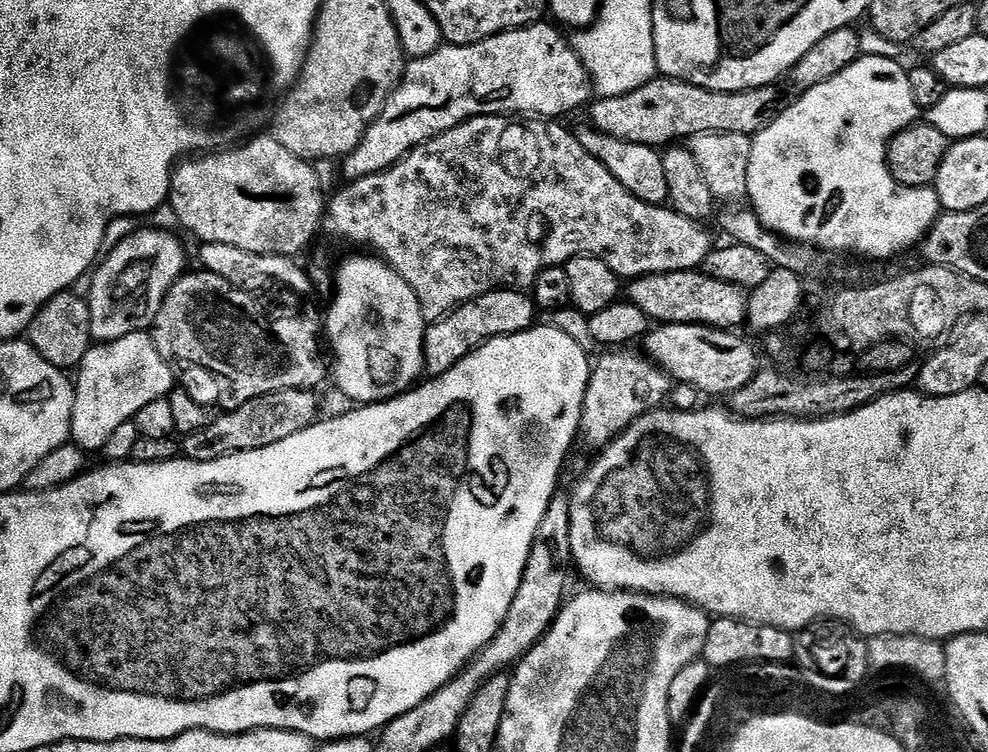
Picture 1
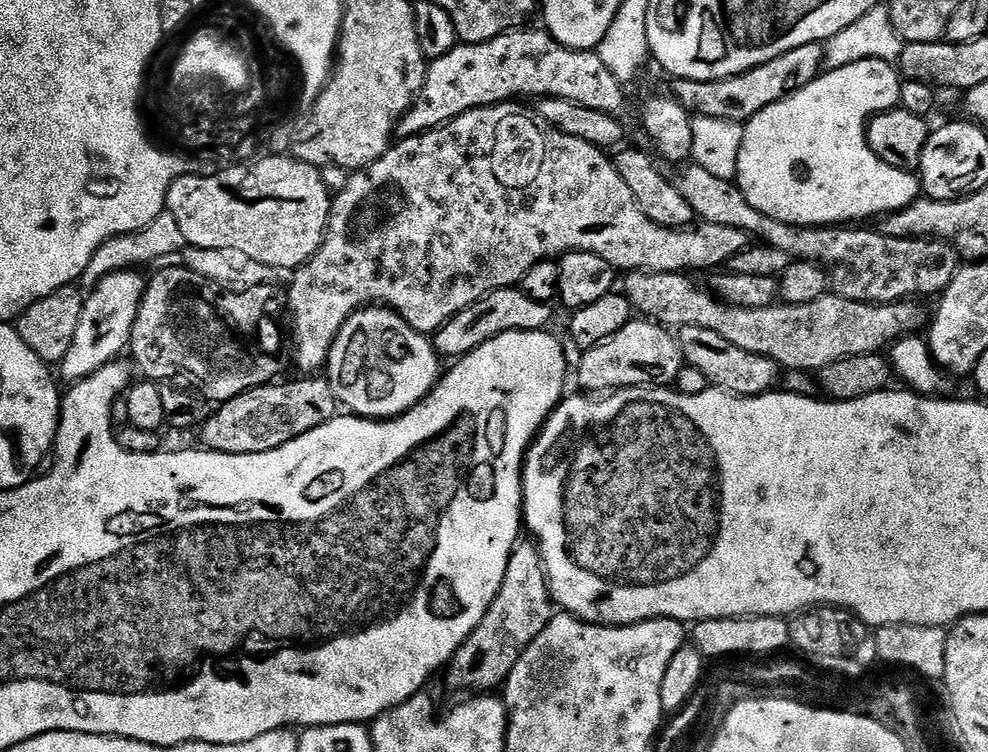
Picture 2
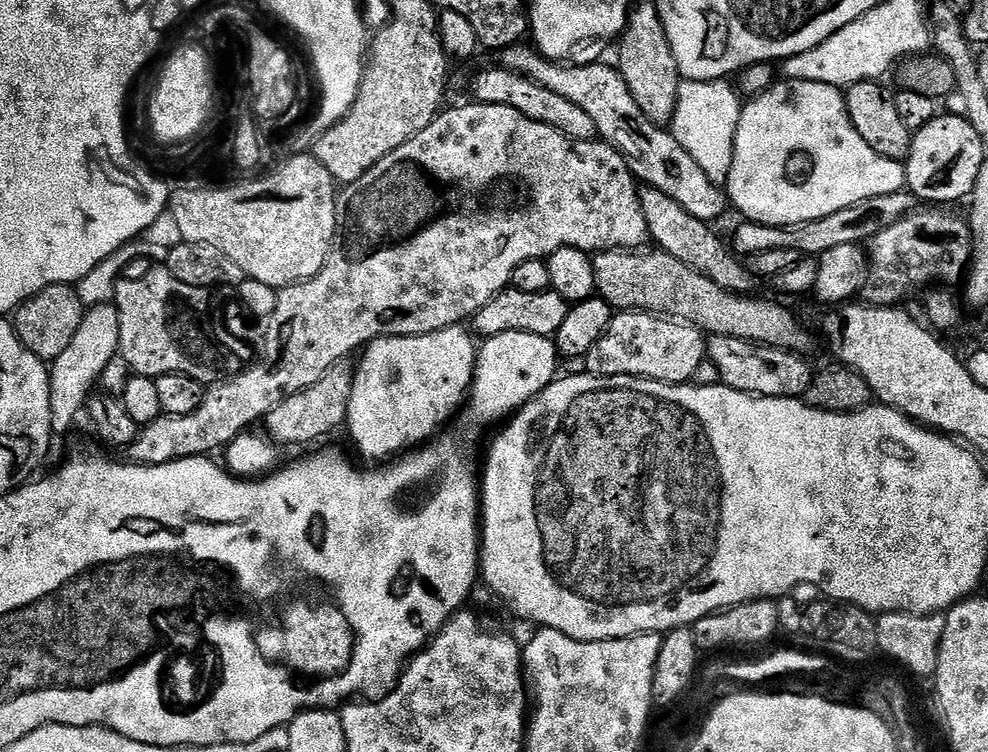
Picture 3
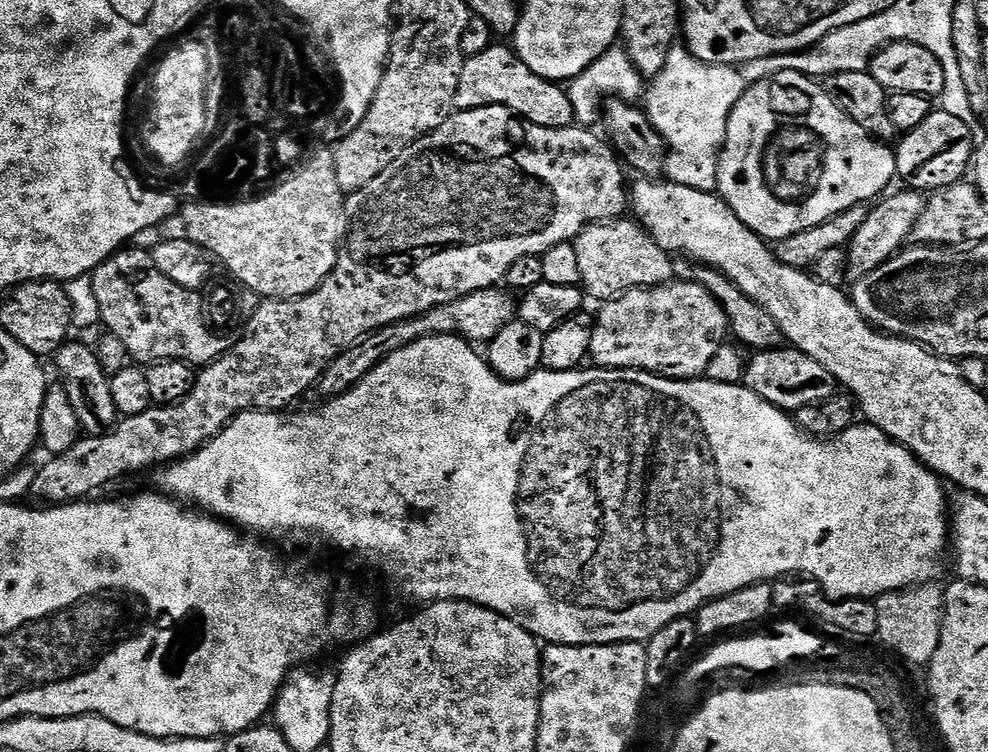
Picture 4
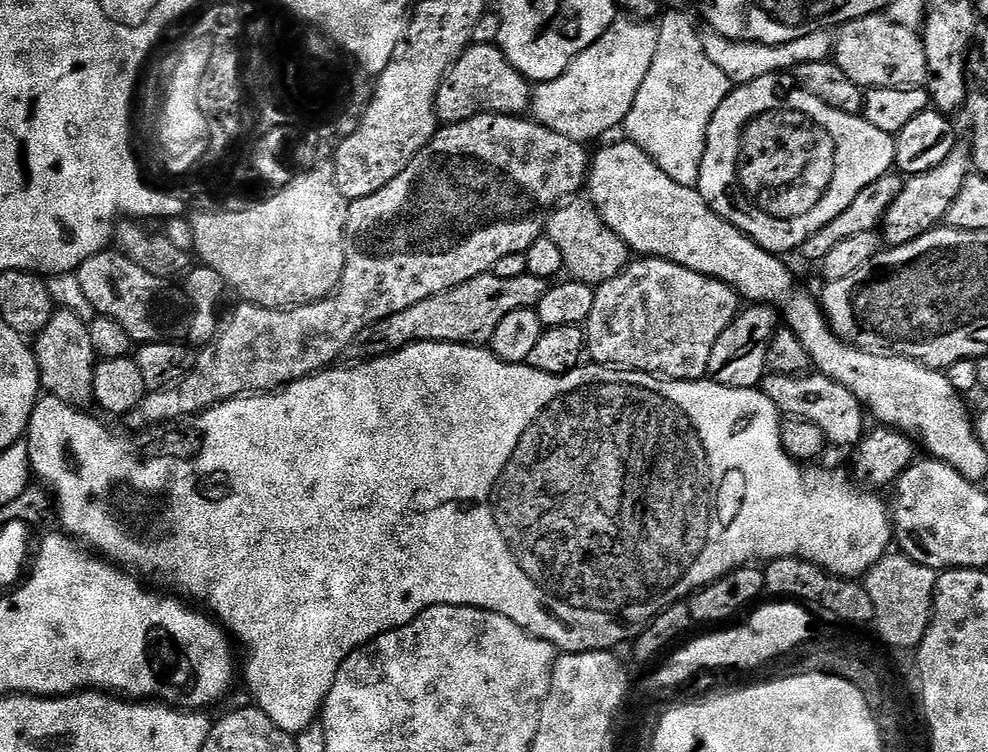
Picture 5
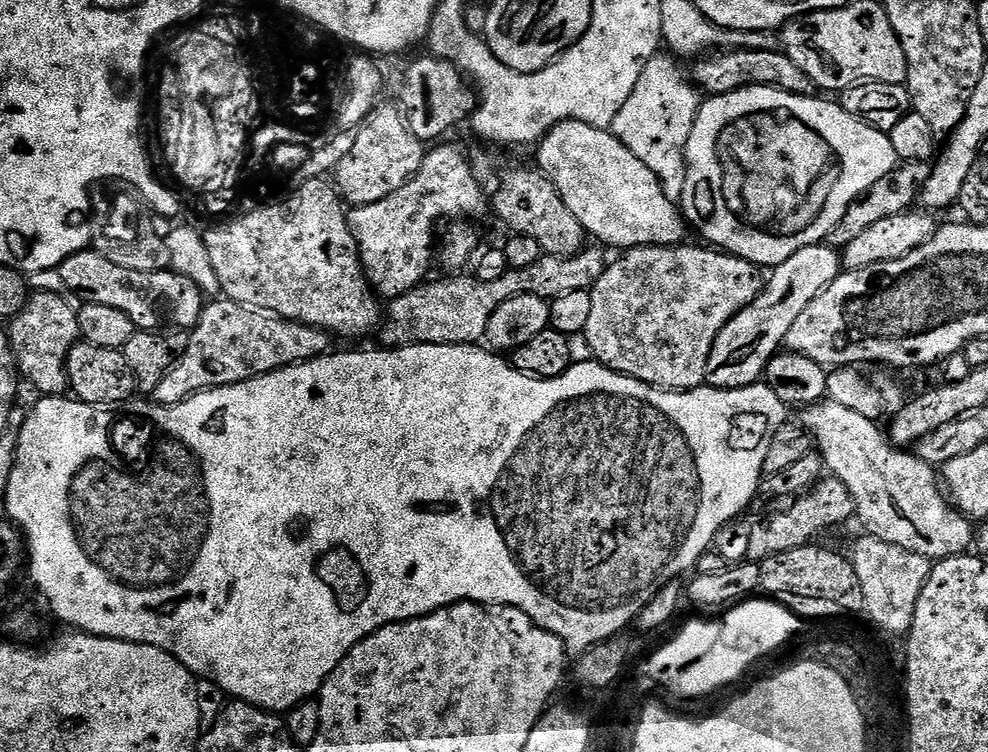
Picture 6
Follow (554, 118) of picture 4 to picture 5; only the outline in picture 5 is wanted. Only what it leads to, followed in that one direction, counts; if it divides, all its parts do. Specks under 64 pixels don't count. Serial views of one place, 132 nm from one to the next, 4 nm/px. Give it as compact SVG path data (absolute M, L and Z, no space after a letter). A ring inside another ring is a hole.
M495 43L476 44L465 48L448 75L441 80L436 94L437 119L444 124L456 123L480 112L517 115L527 109L527 97L522 97L523 79Z

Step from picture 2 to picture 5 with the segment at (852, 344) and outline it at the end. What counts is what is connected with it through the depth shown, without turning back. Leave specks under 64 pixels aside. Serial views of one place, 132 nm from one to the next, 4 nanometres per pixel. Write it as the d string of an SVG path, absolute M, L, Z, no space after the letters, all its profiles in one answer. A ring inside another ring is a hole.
M572 198L564 204L552 217L546 220L546 235L562 250L564 267L567 275L584 284L599 286L624 271L630 263L628 243L607 224L595 204L587 199Z

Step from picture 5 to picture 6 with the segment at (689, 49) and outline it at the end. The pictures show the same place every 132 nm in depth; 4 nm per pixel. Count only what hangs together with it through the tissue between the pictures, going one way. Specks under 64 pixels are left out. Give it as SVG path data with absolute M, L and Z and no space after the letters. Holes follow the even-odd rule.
M671 54L651 56L636 85L623 97L624 105L619 105L616 115L610 120L612 135L620 139L642 163L650 166L660 179L664 193L673 202L684 195L688 177L688 161L684 159L684 152L688 149L688 139L702 103L697 85L689 77L689 81L684 77L680 64L681 61Z

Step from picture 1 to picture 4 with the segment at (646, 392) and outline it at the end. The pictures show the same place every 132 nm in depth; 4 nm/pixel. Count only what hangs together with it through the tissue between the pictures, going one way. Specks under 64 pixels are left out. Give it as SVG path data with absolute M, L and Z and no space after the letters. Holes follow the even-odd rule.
M677 279L670 284L660 284L656 288L632 288L621 296L599 305L600 313L595 313L592 325L592 341L590 342L590 360L597 368L636 368L639 372L653 372L655 376L667 376L670 380L694 380L703 377L710 366L710 358L718 354L718 350L726 342L729 335L728 319L722 306L700 284L693 284L691 279Z

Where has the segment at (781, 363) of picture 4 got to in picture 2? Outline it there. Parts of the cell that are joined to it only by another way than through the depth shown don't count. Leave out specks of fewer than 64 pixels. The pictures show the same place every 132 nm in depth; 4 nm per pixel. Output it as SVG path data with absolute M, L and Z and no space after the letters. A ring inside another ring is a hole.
M686 326L679 329L678 339L685 365L702 370L709 385L734 396L762 396L765 392L773 391L781 379L780 365L770 358L764 358L762 354L750 354L750 350L738 350L738 346L730 346L730 342L714 334L714 330L702 330L702 326Z

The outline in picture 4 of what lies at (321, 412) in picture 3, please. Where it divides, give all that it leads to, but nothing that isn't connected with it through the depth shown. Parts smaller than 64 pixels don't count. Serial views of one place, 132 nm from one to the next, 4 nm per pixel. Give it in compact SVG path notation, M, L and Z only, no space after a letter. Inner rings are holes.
M500 286L478 290L446 306L438 306L425 316L415 316L409 320L394 322L370 336L363 337L359 344L353 344L338 358L334 358L334 362L330 362L330 366L320 375L318 389L320 388L324 398L342 396L354 386L358 386L358 382L362 382L362 378L366 378L366 374L370 374L370 370L374 370L374 366L381 364L390 354L427 336L460 336L473 345L487 345L507 324L513 323L517 314L518 300L511 291Z

